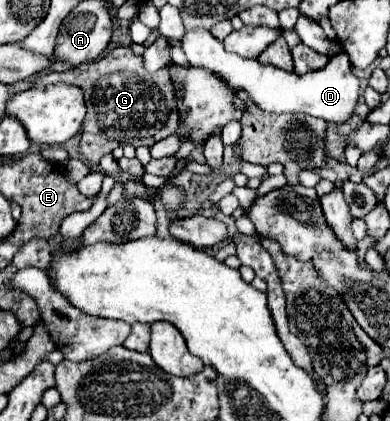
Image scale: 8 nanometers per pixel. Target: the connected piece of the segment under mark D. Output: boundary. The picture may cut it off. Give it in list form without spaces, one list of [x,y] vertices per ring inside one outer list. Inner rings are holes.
[[[208,30],[186,32],[182,38],[182,50],[192,66],[214,72],[222,82],[226,82],[236,92],[244,90],[254,102],[254,106],[264,112],[274,112],[274,114],[300,112],[300,114],[318,116],[326,122],[340,124],[350,118],[360,96],[360,82],[352,74],[348,56],[344,56],[344,52],[328,60],[324,68],[300,76],[296,72],[286,72],[270,64],[260,64],[254,58],[242,58],[234,52],[226,52],[222,42],[218,42]]]

